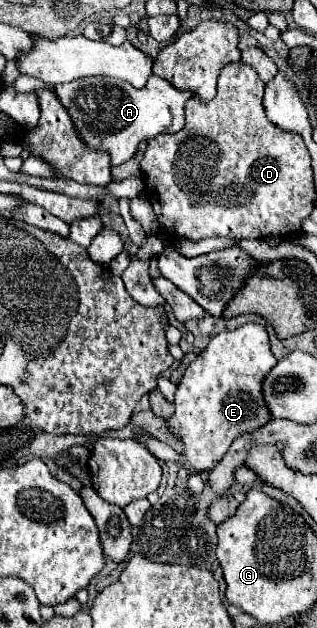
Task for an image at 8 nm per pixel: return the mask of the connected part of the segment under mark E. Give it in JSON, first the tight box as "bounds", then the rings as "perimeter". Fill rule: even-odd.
{"bounds":[165,323,277,473],"perimeter":[[[245,323],[243,327],[237,327],[235,331],[223,331],[211,339],[207,349],[203,349],[195,361],[191,361],[177,385],[175,393],[175,413],[165,421],[167,431],[181,441],[183,453],[181,463],[189,467],[195,473],[211,471],[217,461],[221,461],[221,455],[231,447],[233,439],[237,435],[245,435],[245,431],[255,431],[257,427],[263,427],[271,421],[269,409],[265,407],[265,399],[261,395],[261,381],[269,371],[277,365],[277,359],[271,353],[271,343],[265,327],[259,323]]]}

